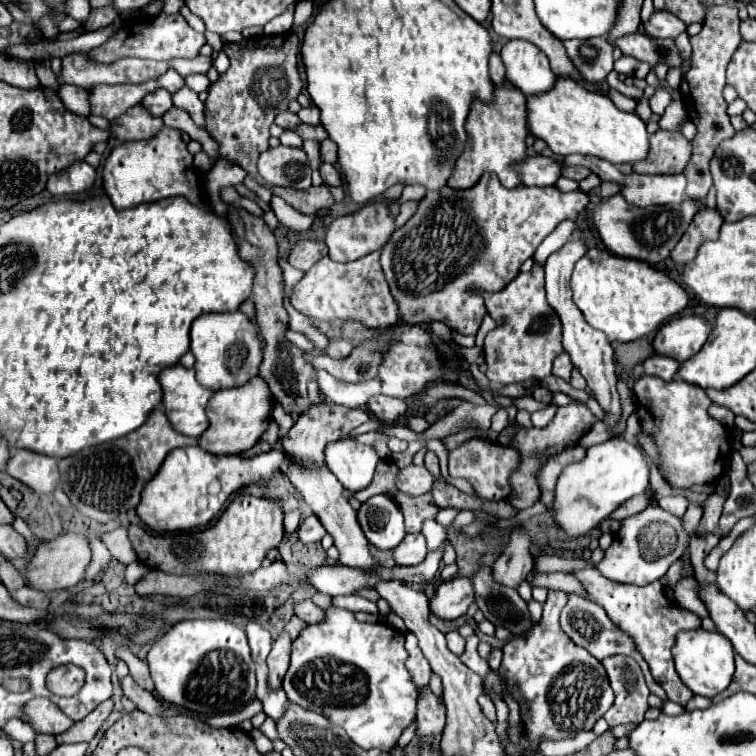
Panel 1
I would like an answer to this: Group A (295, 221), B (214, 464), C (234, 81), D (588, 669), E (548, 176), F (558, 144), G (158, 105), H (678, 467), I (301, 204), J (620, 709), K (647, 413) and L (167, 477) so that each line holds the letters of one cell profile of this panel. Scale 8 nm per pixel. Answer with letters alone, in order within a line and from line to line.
A
B L
C
D
E
F
G
H K
I
J

